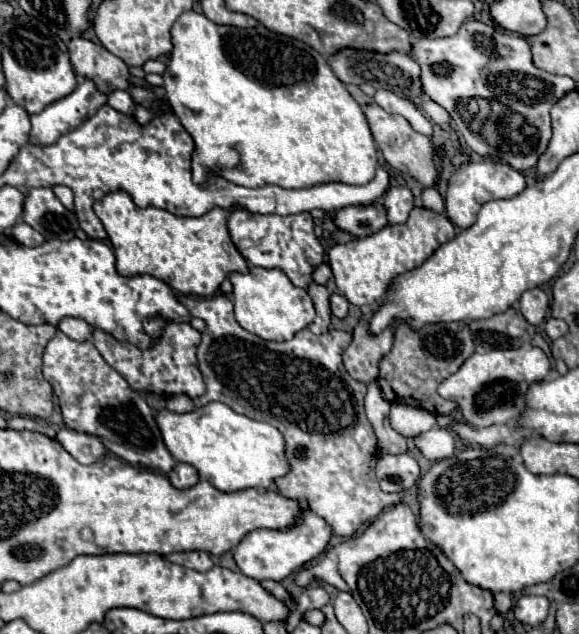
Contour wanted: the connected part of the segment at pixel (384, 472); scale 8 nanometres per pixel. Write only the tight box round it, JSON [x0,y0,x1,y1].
[376,454,420,492]

